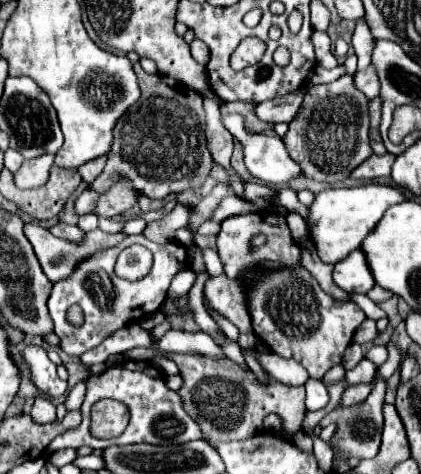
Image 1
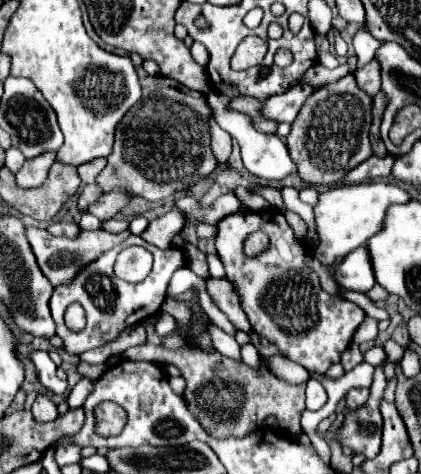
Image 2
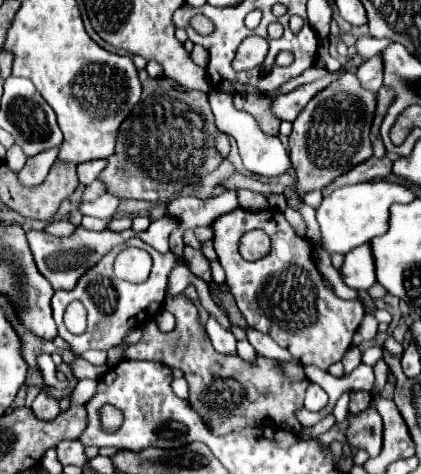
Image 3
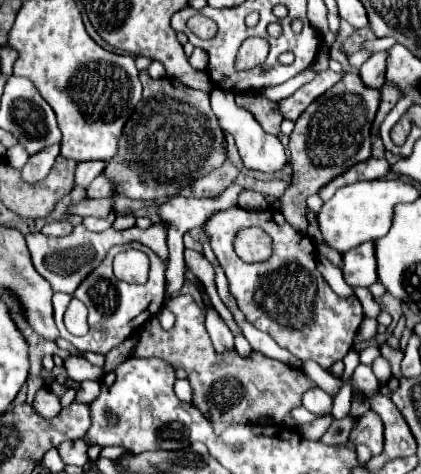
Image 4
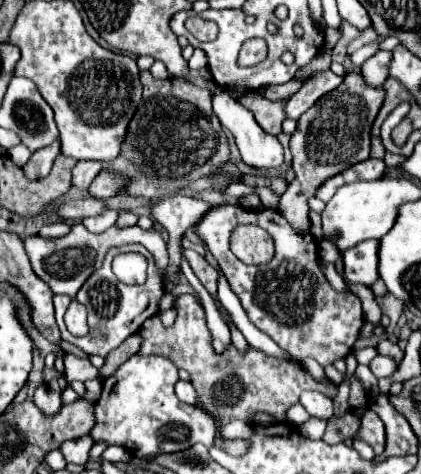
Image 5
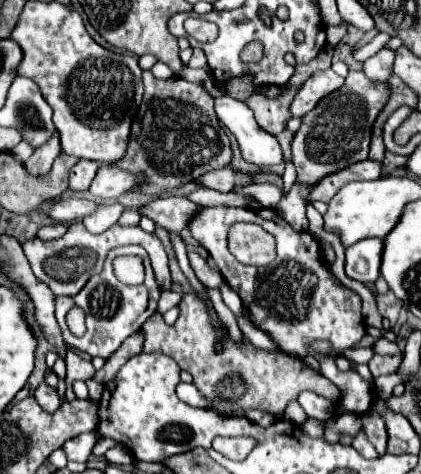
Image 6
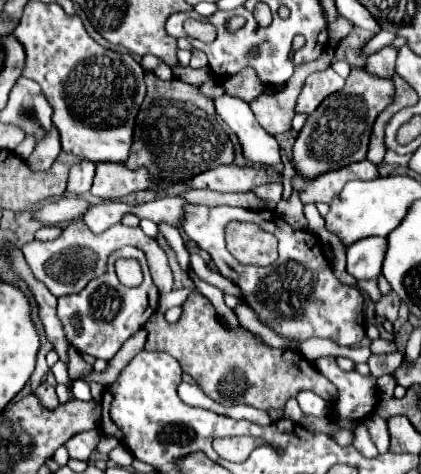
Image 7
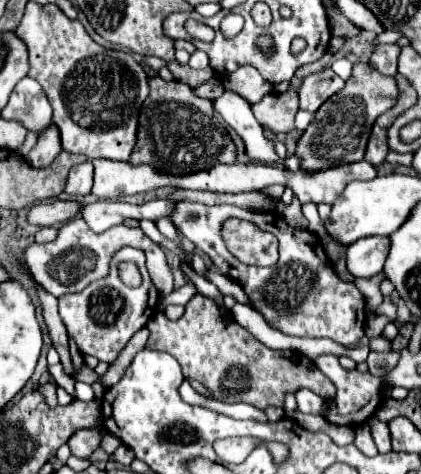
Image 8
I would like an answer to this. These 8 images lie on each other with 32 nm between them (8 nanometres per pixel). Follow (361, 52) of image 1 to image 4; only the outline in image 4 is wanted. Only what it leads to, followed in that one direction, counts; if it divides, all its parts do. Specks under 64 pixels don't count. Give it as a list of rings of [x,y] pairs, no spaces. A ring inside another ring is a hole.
[[[384,37],[377,38],[373,41],[366,41],[363,43],[363,48],[370,50],[372,53],[376,53],[381,51],[389,50],[394,44],[396,44],[396,40],[393,37]]]

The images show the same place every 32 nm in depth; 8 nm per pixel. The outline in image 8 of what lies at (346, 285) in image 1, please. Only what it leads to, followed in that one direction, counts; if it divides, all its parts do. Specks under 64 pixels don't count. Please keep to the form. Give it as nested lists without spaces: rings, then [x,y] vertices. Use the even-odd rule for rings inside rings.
[[[370,236],[364,240],[356,240],[346,248],[348,272],[354,278],[372,278],[382,272],[384,260],[388,254],[388,238]]]

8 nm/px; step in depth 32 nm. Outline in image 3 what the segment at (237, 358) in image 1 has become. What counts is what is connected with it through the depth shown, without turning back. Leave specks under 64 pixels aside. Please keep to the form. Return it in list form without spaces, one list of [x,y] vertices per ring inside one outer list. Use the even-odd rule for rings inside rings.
[[[209,316],[204,327],[217,352],[226,355],[237,355],[237,341],[231,331],[218,324],[212,316]]]

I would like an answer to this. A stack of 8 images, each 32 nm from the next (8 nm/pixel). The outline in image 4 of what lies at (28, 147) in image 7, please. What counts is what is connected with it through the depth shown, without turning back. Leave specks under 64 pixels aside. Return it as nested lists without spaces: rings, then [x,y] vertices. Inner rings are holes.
[[[16,144],[7,150],[5,157],[13,168],[21,170],[28,161],[29,154],[21,144]]]

